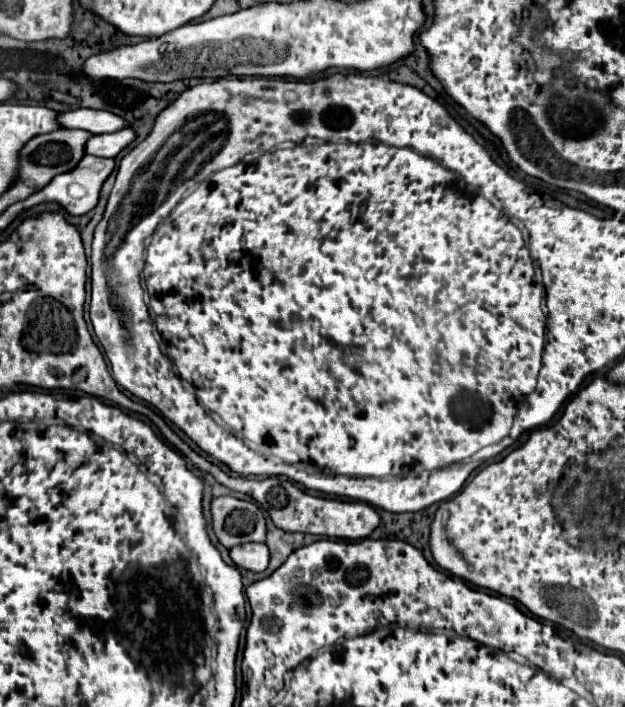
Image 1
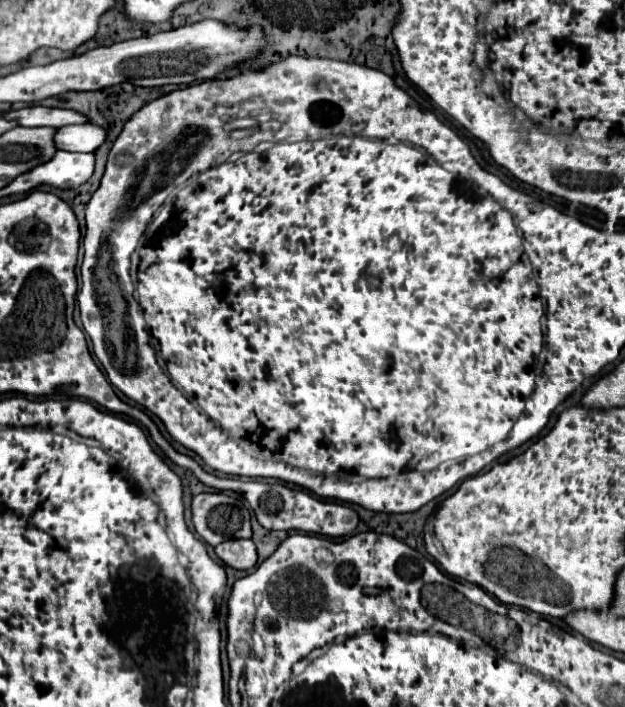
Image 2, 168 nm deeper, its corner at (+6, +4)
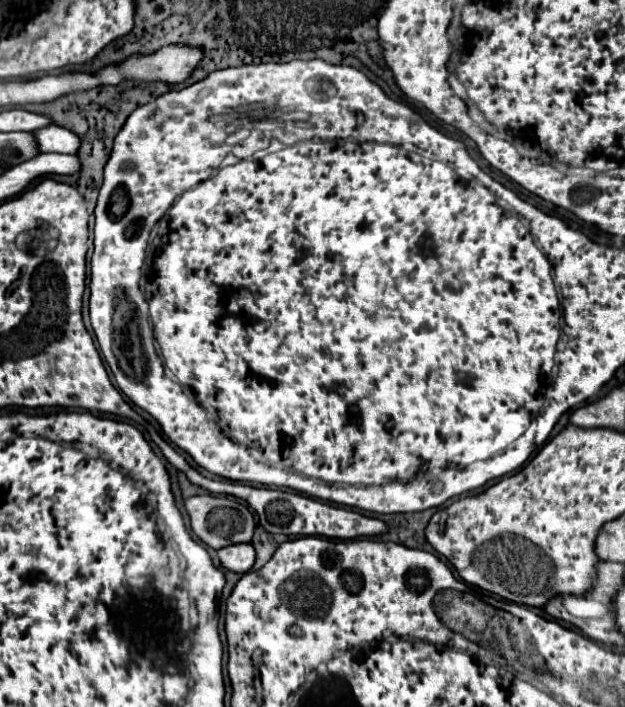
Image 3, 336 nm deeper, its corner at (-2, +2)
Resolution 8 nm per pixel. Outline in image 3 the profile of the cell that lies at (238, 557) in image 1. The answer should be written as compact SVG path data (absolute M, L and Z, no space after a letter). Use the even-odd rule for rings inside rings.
M241 543L241 545L229 545L217 551L221 567L235 571L235 573L247 573L253 563L255 563L255 549L251 543Z

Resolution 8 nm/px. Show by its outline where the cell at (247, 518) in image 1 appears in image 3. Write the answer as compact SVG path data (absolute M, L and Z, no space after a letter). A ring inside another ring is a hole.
M195 495L185 501L185 511L193 533L209 547L221 549L235 543L249 543L253 537L253 515L249 507L235 497L215 497L215 495Z

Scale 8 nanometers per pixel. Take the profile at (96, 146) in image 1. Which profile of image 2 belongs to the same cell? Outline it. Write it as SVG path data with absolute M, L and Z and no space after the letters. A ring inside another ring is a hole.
M67 125L61 127L55 135L57 149L63 151L81 151L81 153L95 153L99 145L107 139L107 131L99 129L99 125Z

